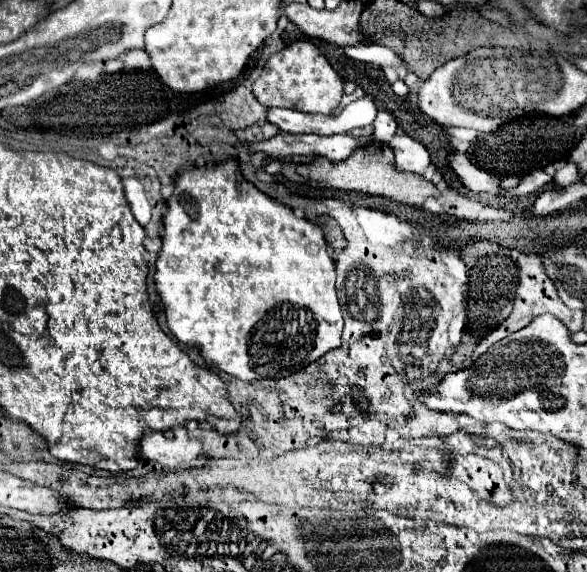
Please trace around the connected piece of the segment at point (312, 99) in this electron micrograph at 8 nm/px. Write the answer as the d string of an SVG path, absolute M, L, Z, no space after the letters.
M295 41L269 57L263 73L253 85L253 93L265 107L287 107L305 113L331 115L343 97L343 87L345 79L329 65L325 55L311 41Z

